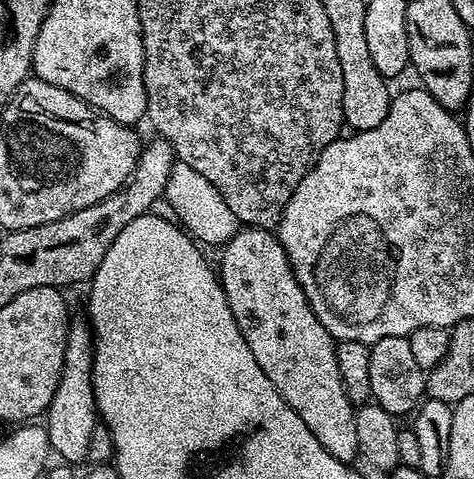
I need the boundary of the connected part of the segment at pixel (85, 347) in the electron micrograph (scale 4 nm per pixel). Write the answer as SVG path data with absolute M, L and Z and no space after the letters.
M72 321L67 327L65 340L65 360L61 368L61 380L53 400L45 411L47 441L53 454L67 462L83 462L89 452L89 436L97 424L95 409L95 389L93 388L93 352L95 347L91 331L86 321Z

